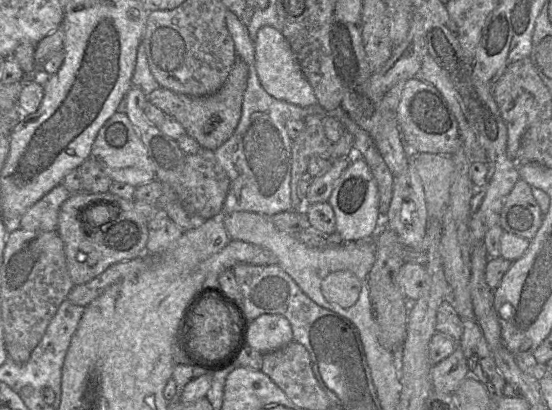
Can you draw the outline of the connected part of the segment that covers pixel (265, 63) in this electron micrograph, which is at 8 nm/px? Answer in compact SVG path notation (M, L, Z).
M264 26L258 33L255 45L255 67L260 83L272 97L300 107L318 104L312 86L304 76L289 42L274 27Z

